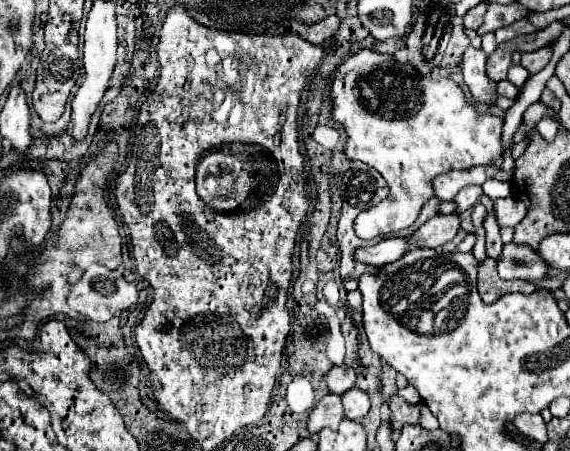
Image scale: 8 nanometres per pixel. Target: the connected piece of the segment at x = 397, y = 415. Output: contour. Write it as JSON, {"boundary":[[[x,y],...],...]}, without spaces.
{"boundary":[[[399,395],[389,399],[389,409],[391,409],[391,429],[393,429],[395,435],[401,431],[403,425],[419,421],[419,407],[417,405],[409,405]]]}

